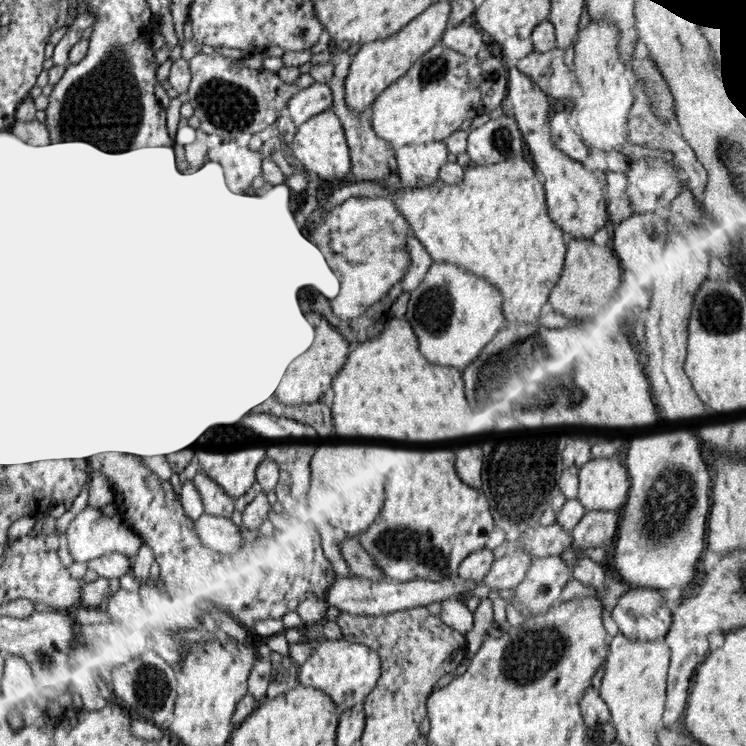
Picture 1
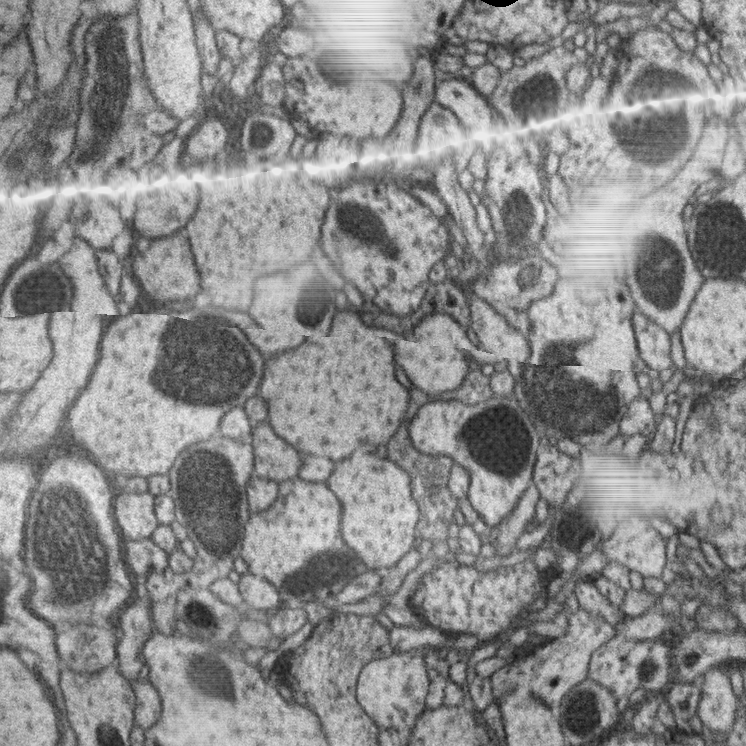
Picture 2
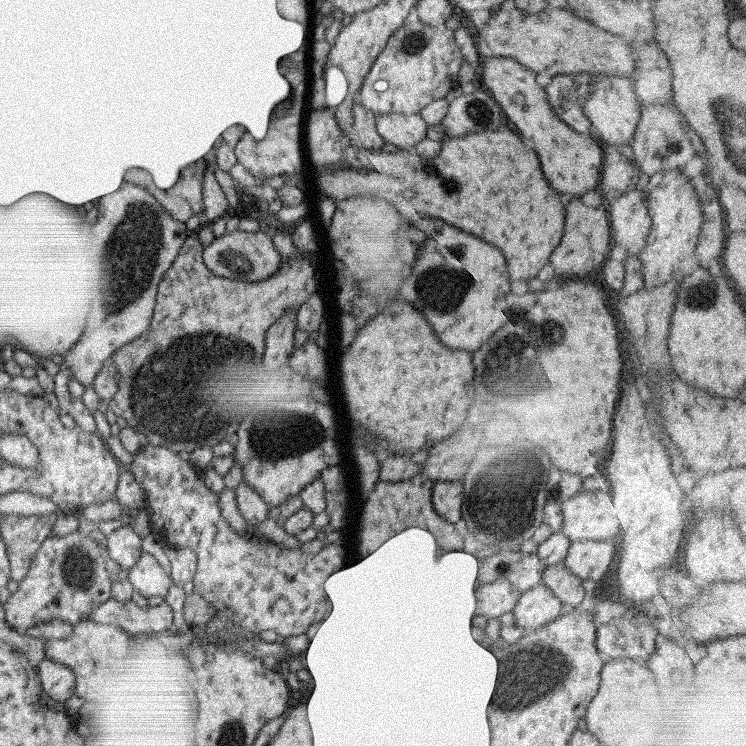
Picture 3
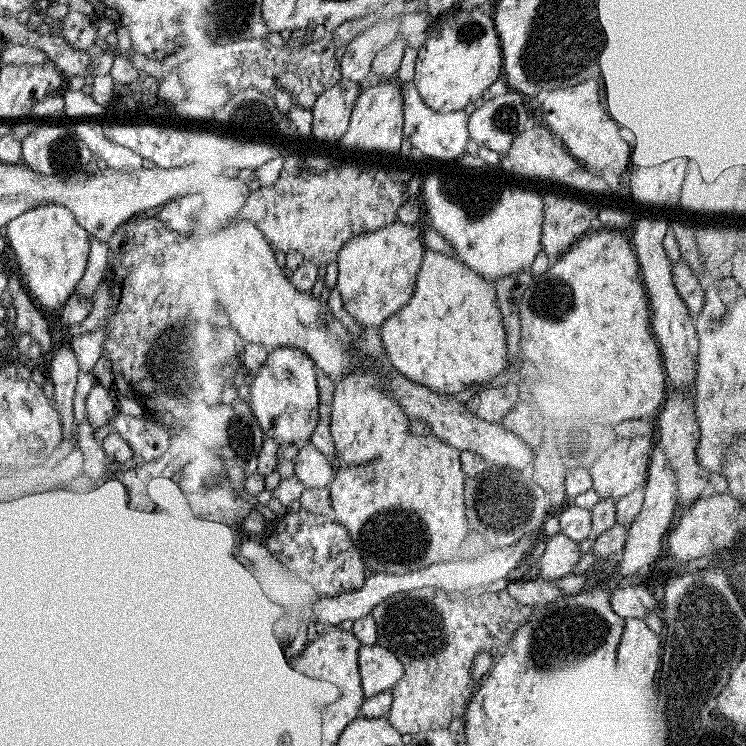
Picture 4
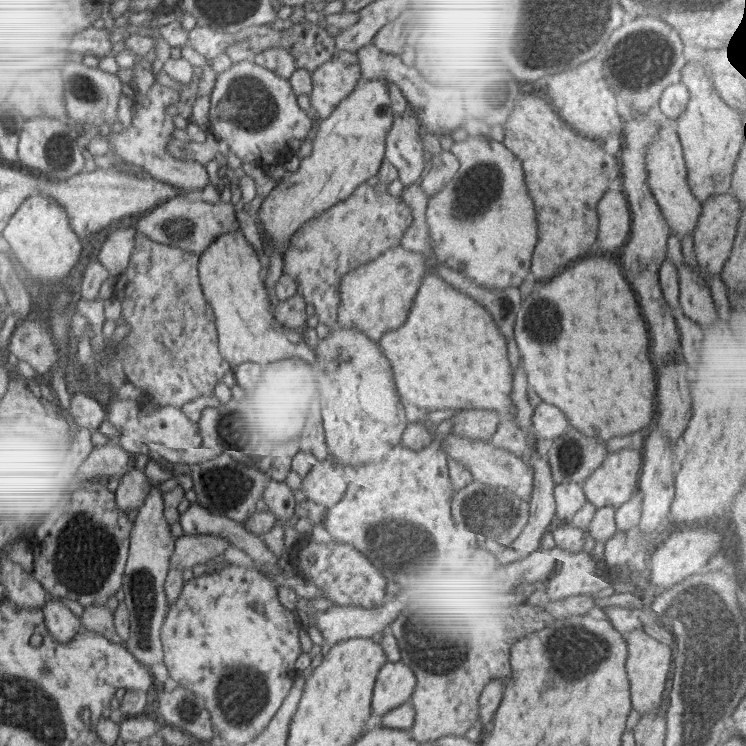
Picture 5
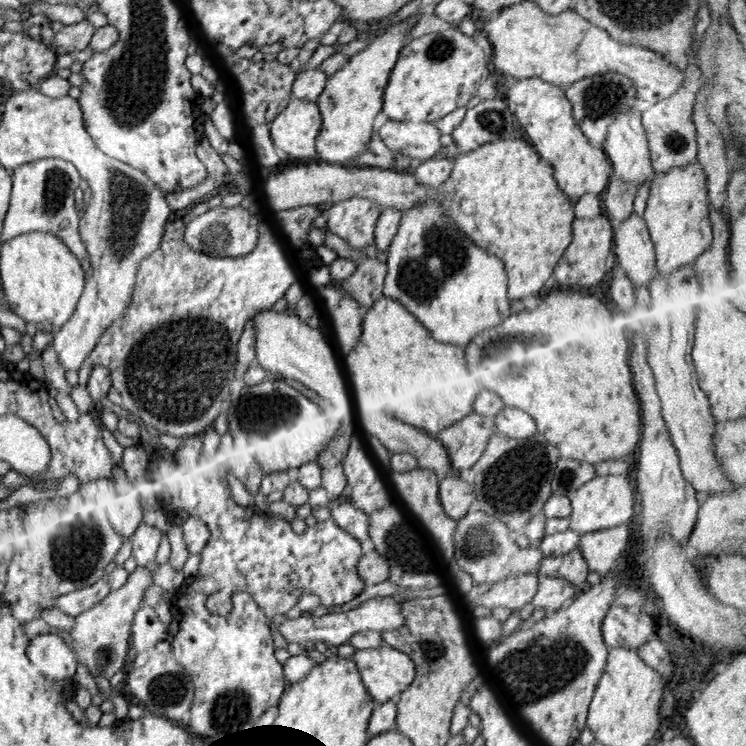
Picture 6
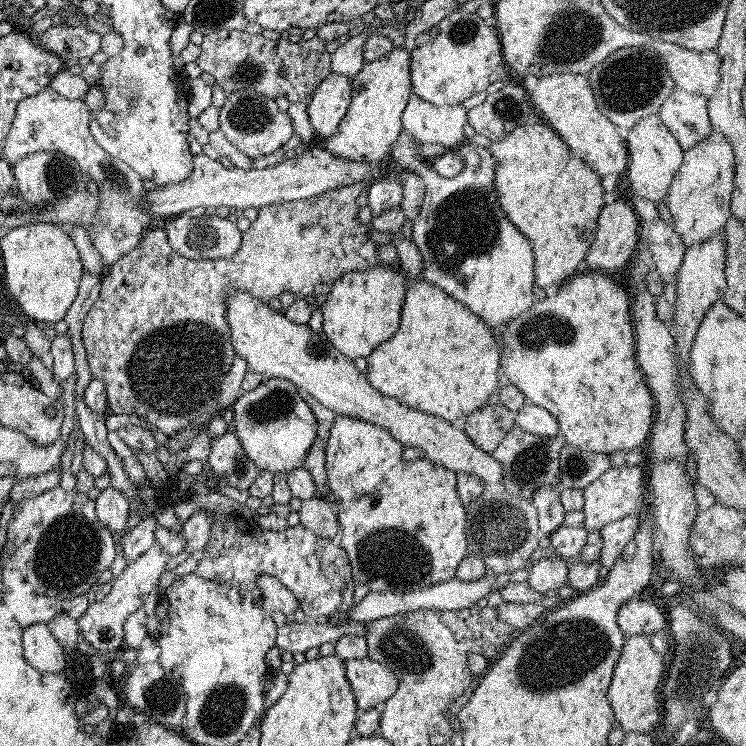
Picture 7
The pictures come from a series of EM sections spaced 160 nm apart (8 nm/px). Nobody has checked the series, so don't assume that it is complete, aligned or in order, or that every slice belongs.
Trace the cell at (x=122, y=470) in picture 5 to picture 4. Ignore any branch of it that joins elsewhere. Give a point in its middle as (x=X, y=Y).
(x=65, y=473)

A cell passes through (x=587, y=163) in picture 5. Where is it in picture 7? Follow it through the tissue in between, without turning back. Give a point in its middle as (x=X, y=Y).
(x=549, y=193)

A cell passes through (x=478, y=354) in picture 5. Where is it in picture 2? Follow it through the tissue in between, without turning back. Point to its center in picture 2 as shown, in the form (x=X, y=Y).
(x=343, y=377)

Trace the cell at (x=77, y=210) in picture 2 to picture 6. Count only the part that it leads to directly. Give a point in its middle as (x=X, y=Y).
(x=633, y=250)

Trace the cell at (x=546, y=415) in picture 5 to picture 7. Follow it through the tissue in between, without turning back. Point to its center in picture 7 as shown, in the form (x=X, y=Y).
(x=531, y=417)

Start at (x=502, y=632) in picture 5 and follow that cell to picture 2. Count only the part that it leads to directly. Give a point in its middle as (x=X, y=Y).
(x=322, y=673)

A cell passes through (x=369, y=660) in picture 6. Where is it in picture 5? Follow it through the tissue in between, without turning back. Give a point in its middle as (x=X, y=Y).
(x=395, y=685)

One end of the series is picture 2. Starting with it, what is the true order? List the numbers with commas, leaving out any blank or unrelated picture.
2, 1, 3, 6, 7, 4, 5

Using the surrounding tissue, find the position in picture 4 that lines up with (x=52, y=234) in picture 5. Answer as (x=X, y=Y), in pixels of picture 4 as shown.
(x=65, y=228)

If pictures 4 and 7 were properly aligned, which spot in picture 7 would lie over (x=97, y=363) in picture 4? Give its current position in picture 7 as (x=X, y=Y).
(x=96, y=367)

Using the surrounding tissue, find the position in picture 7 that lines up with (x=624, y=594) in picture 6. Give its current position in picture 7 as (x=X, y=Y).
(x=633, y=588)

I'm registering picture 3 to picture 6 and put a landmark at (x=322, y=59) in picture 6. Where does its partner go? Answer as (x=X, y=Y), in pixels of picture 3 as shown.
(x=323, y=37)

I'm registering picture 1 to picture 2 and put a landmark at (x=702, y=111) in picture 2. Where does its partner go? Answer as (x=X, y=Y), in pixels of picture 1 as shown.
(x=37, y=125)

